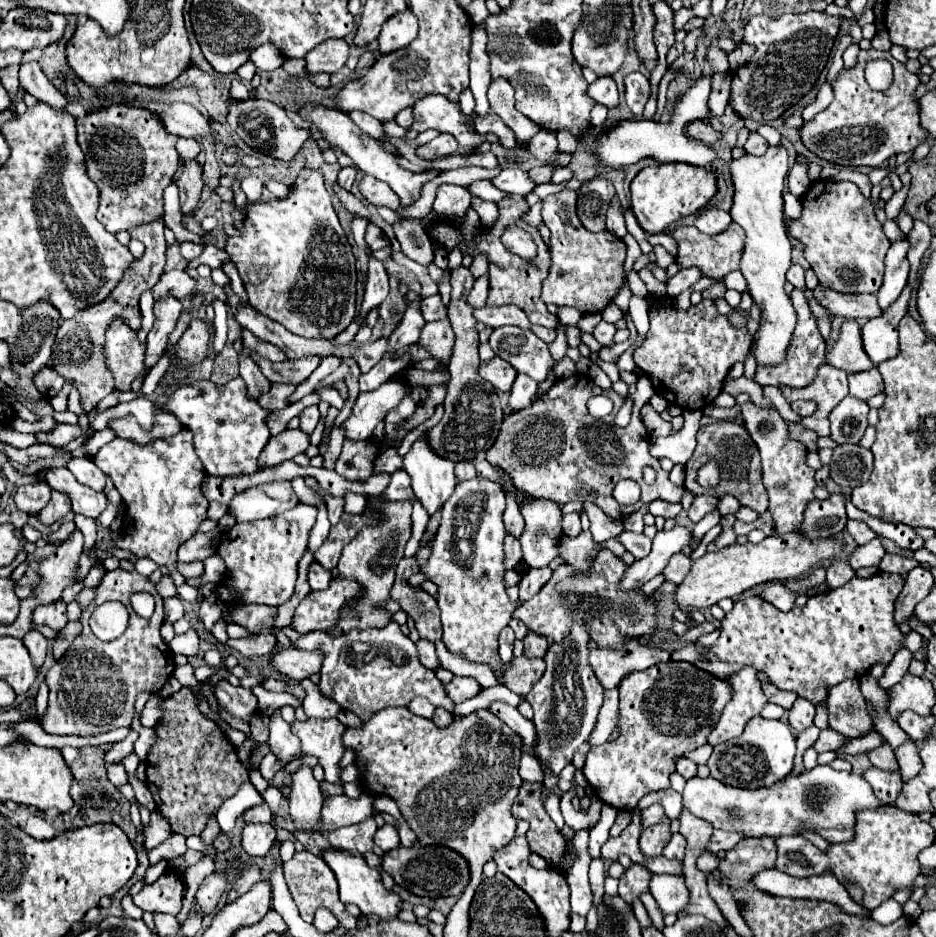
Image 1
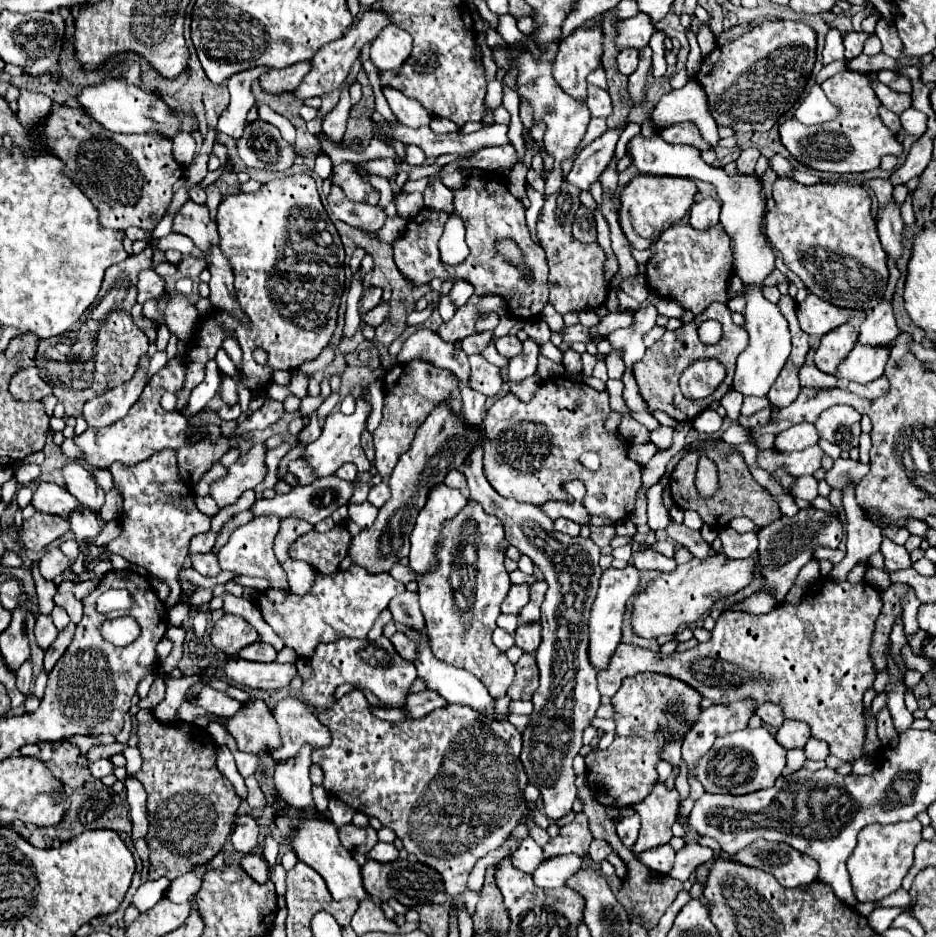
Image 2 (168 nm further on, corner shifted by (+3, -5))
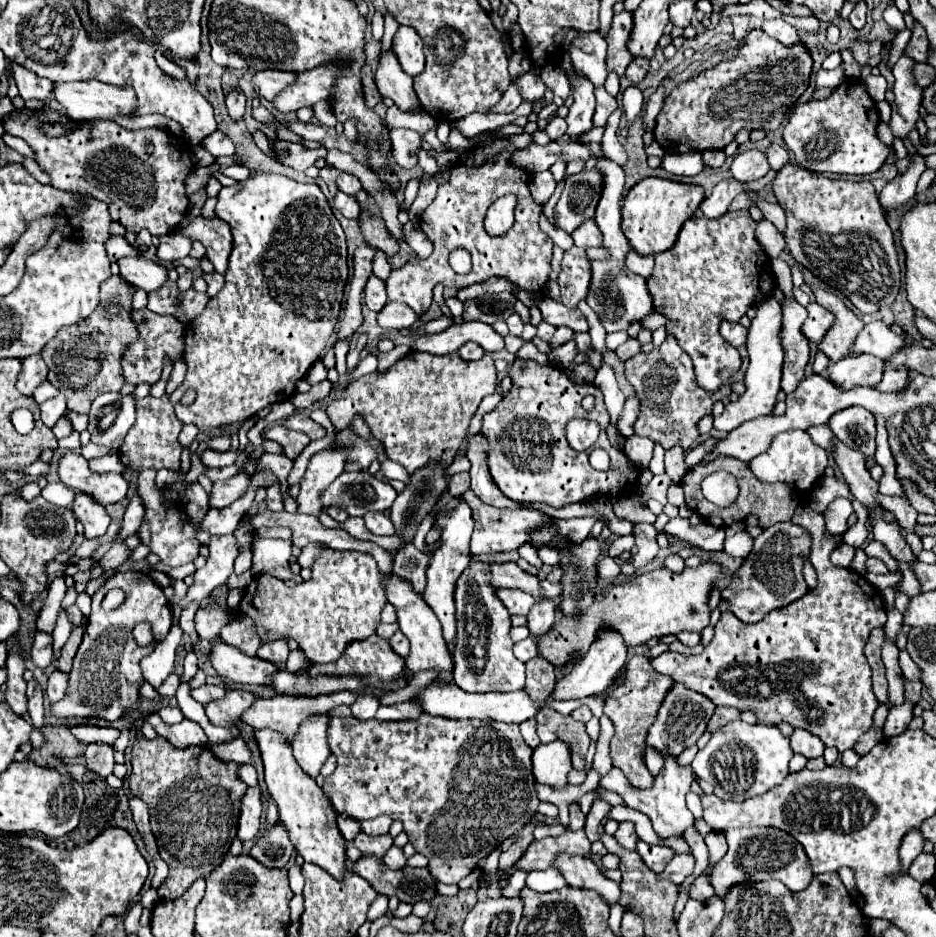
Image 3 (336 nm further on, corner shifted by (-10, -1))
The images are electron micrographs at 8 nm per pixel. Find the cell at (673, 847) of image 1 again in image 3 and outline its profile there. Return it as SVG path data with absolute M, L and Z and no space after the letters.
M638 841L636 851L640 853L640 857L644 859L644 863L654 869L656 873L662 873L662 869L668 865L668 861L676 855L674 849L666 847L666 845L648 845L644 841Z

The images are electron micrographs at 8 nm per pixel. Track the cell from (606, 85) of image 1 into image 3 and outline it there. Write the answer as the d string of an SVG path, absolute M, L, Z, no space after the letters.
M596 87L596 113L594 113L594 125L604 127L606 119L618 109L616 97L612 97L604 87Z

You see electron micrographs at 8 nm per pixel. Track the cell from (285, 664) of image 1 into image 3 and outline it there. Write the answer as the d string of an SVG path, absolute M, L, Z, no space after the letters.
M220 643L210 651L210 661L212 667L218 671L218 675L234 683L268 685L274 673L278 673L280 669L278 665L270 661L262 661L260 657L248 657L246 653L226 643Z

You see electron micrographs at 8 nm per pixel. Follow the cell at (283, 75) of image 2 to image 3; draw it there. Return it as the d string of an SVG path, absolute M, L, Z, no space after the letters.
M258 71L252 79L254 83L254 89L256 93L262 97L262 99L268 99L272 101L272 97L276 97L282 89L286 89L286 85L292 85L294 83L294 77L298 73L282 73L282 71Z

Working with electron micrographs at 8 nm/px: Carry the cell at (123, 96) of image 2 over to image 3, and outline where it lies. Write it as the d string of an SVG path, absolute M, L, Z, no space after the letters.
M78 81L78 83L54 83L54 97L64 107L66 115L76 121L100 121L112 117L134 117L134 89L116 87L100 81Z

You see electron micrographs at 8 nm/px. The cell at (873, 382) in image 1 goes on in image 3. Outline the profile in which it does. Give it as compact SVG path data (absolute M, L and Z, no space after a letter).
M888 367L884 371L882 381L876 385L876 389L878 391L886 391L886 393L900 391L900 389L906 387L906 377L908 377L908 371L906 369L892 369L892 367Z

